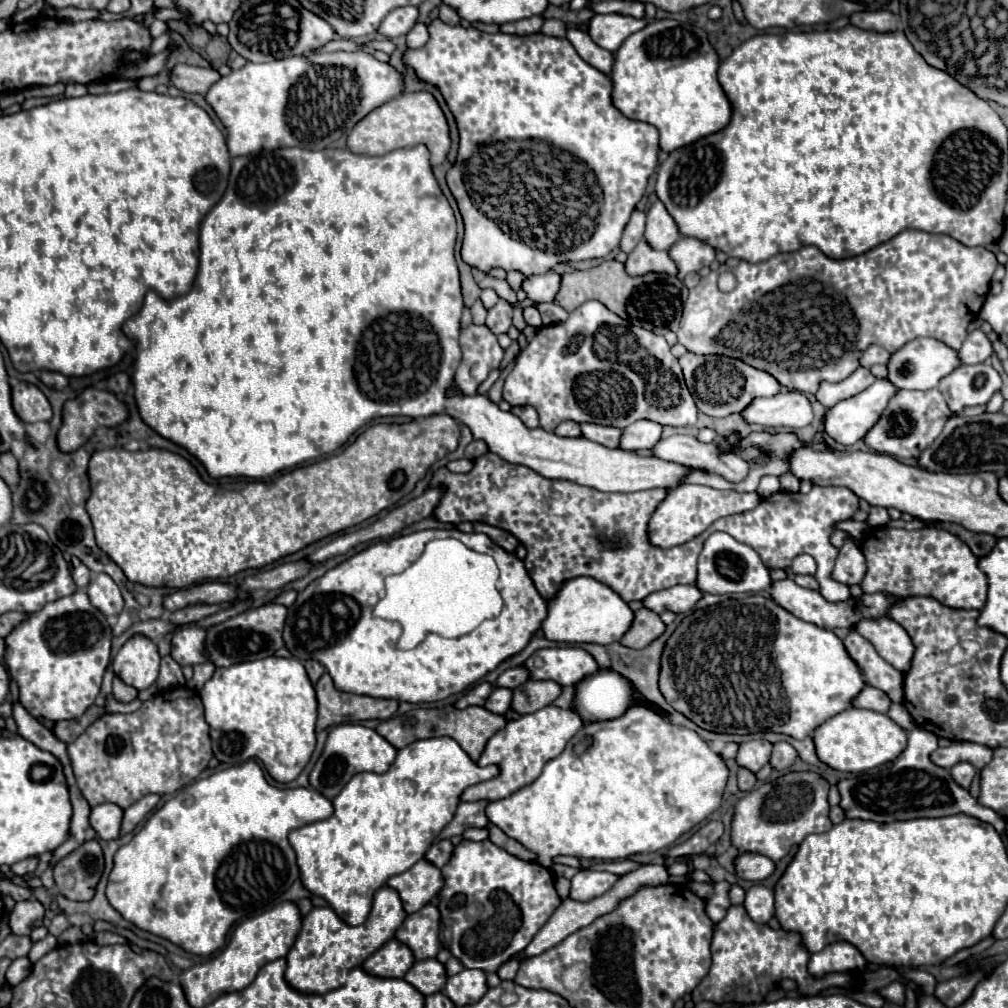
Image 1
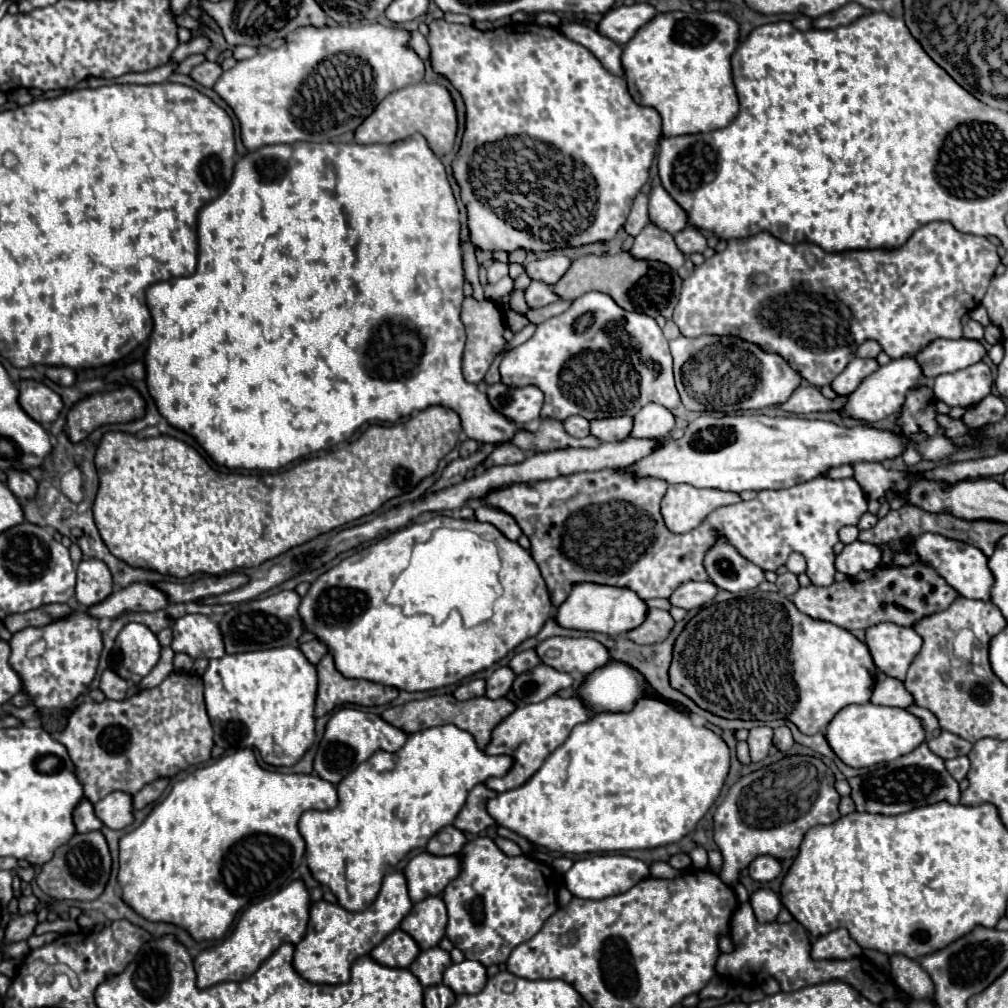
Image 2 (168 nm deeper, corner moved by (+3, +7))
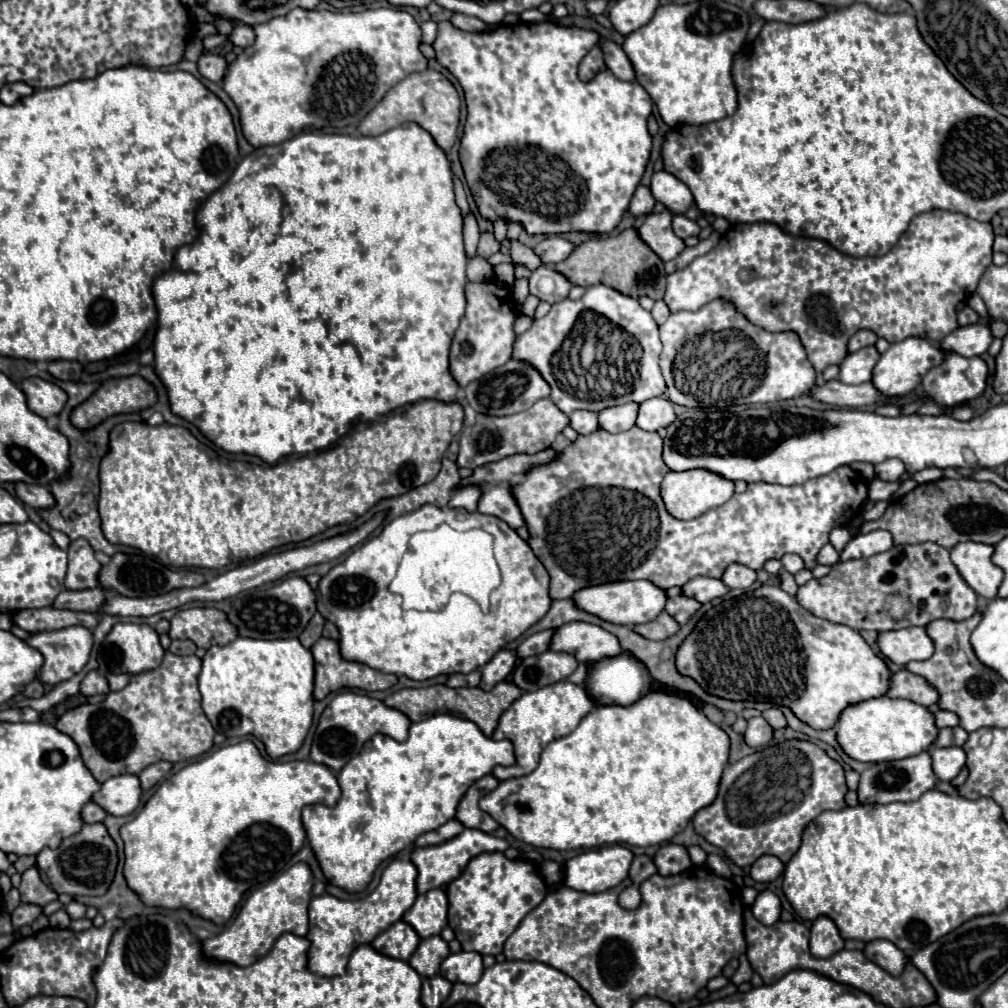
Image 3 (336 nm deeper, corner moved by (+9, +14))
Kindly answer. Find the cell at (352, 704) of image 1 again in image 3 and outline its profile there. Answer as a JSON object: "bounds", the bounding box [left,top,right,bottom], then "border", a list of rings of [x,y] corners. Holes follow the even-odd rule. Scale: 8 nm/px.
{"bounds":[312,638,396,700],"border":[[[320,638],[314,646],[312,646],[312,656],[314,656],[314,698],[322,700],[332,692],[338,692],[342,688],[358,688],[364,692],[374,692],[374,690],[388,690],[396,684],[396,676],[394,674],[384,674],[378,670],[368,668],[366,664],[358,664],[358,662],[346,662],[340,658],[338,652],[338,642],[330,640],[330,638]]]}

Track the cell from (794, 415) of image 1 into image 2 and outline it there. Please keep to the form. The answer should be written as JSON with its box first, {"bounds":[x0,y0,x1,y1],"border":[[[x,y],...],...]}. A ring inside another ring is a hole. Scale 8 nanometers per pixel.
{"bounds":[780,385,848,415],"border":[[[802,385],[784,405],[780,405],[780,409],[796,415],[808,415],[812,411],[842,411],[846,399],[848,399],[846,395],[836,395],[834,399],[828,399],[820,393],[818,387]]]}

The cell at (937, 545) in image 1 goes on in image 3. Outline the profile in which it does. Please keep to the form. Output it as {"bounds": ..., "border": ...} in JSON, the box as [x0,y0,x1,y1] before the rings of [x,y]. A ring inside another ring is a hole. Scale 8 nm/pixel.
{"bounds":[950,542,1002,600],"border":[[[960,542],[950,550],[950,560],[958,568],[962,580],[982,598],[992,600],[1002,582],[1002,570],[992,564],[992,546],[976,542]]]}

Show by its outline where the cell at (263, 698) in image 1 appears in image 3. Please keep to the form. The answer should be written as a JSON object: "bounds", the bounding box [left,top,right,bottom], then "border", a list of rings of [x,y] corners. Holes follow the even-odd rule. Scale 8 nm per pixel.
{"bounds":[202,638,314,758],"border":[[[236,638],[226,646],[212,646],[202,658],[202,708],[218,734],[228,738],[256,736],[270,758],[300,750],[314,714],[314,658],[298,638],[248,640]]]}

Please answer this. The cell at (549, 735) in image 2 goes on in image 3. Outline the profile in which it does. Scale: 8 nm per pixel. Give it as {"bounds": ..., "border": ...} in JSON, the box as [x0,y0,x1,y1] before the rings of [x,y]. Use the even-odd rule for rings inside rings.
{"bounds":[492,680,594,780],"border":[[[568,680],[550,684],[546,688],[540,688],[536,692],[524,692],[502,716],[500,722],[492,734],[494,740],[510,740],[514,744],[516,762],[512,766],[494,768],[492,776],[496,780],[508,780],[530,774],[540,760],[542,750],[556,738],[566,736],[580,724],[580,720],[594,708],[594,700],[584,692],[584,686],[576,686]]]}

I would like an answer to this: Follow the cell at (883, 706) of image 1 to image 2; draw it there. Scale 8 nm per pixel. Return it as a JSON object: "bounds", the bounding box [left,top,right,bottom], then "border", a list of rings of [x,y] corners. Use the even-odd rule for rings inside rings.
{"bounds":[872,677,914,707],"border":[[[886,677],[874,685],[872,703],[890,705],[890,707],[910,707],[910,705],[914,705],[914,697],[906,691],[906,687],[900,679]]]}

